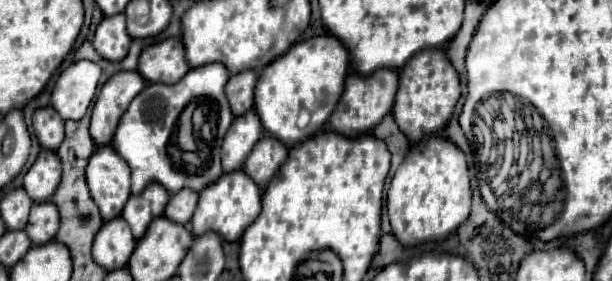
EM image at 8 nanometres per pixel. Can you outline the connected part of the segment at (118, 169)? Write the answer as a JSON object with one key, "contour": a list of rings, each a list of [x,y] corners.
{"contour":[[[112,145],[96,147],[86,165],[86,181],[104,221],[118,217],[130,197],[130,167]]]}

